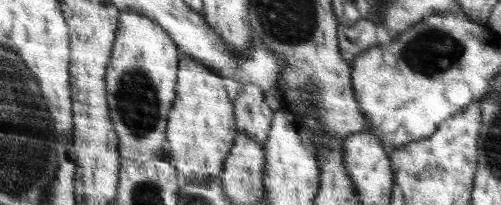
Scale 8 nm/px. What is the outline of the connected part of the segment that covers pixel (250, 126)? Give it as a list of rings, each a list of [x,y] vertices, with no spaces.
[[[241,84],[236,97],[236,127],[259,144],[264,144],[273,121],[265,90],[256,84]]]

